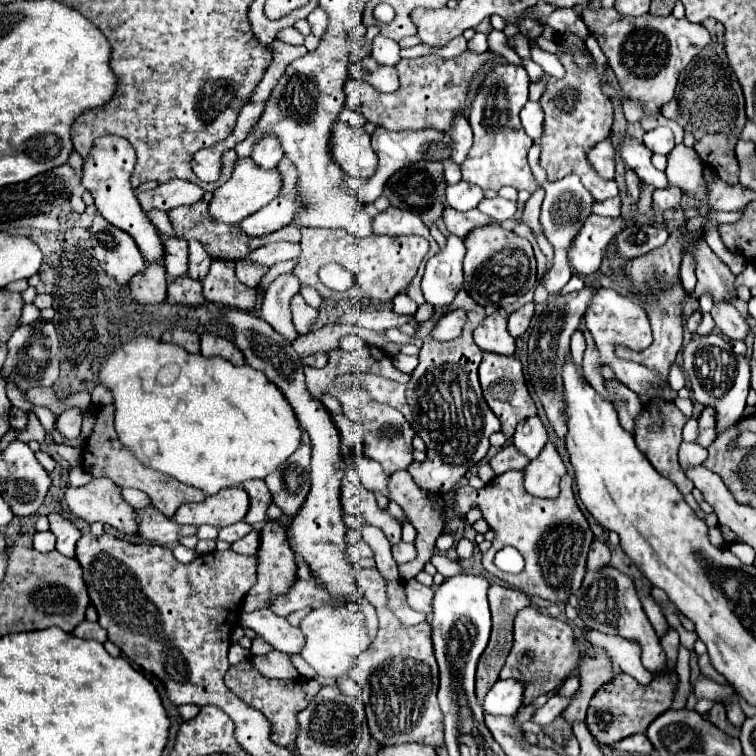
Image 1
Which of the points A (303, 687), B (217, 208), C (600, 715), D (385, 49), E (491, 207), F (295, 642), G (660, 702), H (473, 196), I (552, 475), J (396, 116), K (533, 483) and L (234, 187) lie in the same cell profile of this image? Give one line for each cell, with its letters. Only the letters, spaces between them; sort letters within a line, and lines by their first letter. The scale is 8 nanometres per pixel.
A
B L
C G
D
E
F
H
I K
J

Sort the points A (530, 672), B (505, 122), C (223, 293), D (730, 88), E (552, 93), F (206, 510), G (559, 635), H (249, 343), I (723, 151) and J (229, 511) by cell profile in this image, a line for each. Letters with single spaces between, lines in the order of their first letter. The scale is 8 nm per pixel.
A G
B
C
D I
E
F J
H

